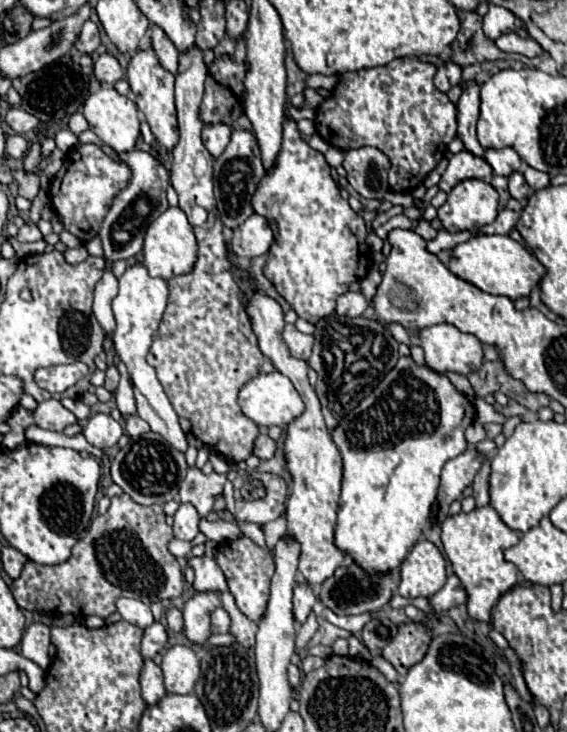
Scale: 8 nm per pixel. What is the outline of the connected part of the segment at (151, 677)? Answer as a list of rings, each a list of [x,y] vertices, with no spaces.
[[[145,660],[139,682],[141,682],[141,696],[149,706],[165,696],[163,674],[161,674],[161,668],[153,660]]]

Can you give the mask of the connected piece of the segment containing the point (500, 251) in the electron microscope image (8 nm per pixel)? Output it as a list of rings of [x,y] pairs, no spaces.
[[[479,234],[471,240],[457,244],[453,248],[449,270],[479,290],[485,290],[487,294],[501,294],[511,300],[517,300],[521,296],[529,296],[531,288],[539,284],[541,276],[545,274],[545,268],[539,264],[539,260],[525,250],[523,244],[515,242],[511,236],[499,236],[499,234]]]

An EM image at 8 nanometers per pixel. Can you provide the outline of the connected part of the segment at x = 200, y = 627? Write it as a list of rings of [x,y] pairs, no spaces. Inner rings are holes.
[[[195,592],[193,598],[187,600],[183,608],[185,620],[185,636],[191,644],[205,646],[211,632],[209,632],[209,614],[221,604],[217,594],[201,594]]]

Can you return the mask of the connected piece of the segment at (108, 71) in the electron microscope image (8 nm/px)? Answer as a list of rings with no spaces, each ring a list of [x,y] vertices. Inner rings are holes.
[[[101,54],[97,58],[97,62],[93,64],[93,68],[95,68],[95,78],[101,84],[111,84],[113,86],[123,76],[123,70],[121,70],[117,58],[111,56],[111,54]]]

